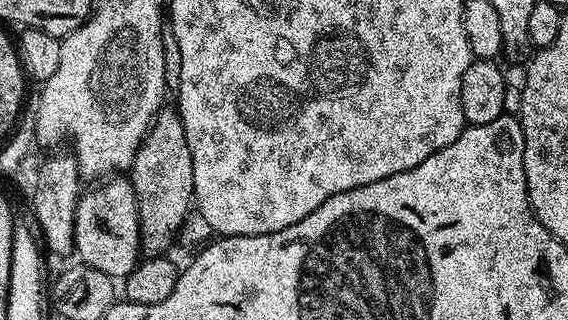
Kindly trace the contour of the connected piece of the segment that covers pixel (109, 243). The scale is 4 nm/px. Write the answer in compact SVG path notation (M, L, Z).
M110 176L95 186L95 190L87 189L78 199L74 254L82 257L81 265L96 268L96 272L104 272L112 279L124 280L140 261L140 224L134 189L126 176Z

